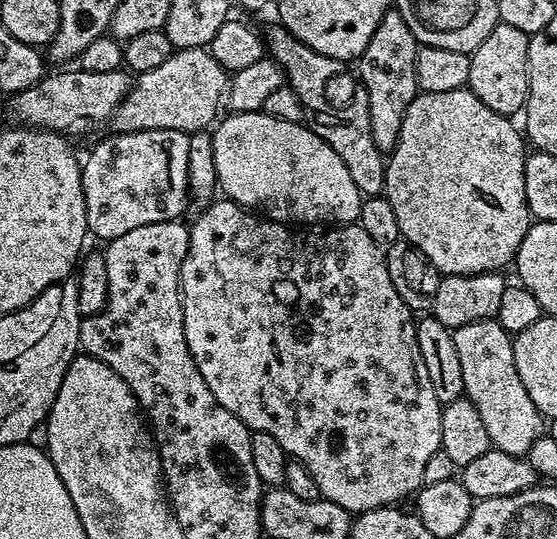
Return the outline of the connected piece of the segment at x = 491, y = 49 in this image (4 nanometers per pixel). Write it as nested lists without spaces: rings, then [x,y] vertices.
[[[502,23],[493,27],[489,35],[471,52],[469,63],[469,79],[466,88],[485,103],[493,111],[504,115],[515,115],[527,103],[527,93],[531,89],[529,75],[529,43],[530,36],[525,31],[517,31],[517,27],[509,27]]]

